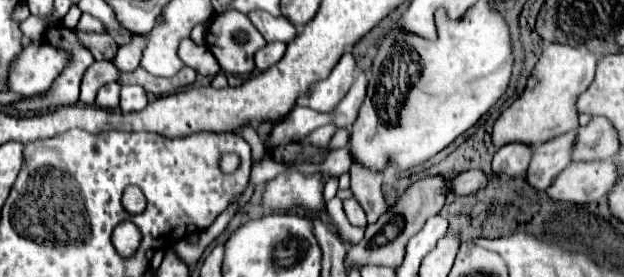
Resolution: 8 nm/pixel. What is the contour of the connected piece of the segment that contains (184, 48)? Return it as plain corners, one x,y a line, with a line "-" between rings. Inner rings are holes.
183,39
183,43
179,45
179,57
187,67
207,77
215,77
221,71
213,53
207,47
195,45
191,39

